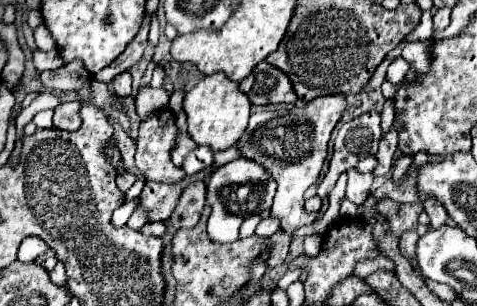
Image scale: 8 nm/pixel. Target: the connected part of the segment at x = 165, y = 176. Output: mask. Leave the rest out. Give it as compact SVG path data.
M157 109L149 115L149 119L141 121L135 163L145 181L177 183L179 179L185 179L185 171L175 167L171 161L175 141L177 125L171 109Z

